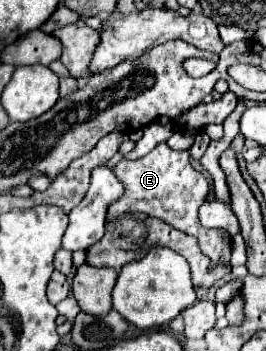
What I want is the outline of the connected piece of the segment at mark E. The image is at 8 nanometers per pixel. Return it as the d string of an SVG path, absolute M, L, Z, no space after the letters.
M162 142L150 154L136 162L118 162L112 172L118 180L122 180L124 194L114 204L110 204L106 214L108 220L114 220L124 212L142 212L146 216L160 218L176 230L194 236L202 254L210 258L210 268L230 264L230 234L224 228L204 228L198 220L198 208L206 202L210 188L208 180L192 168L188 152L174 152Z

